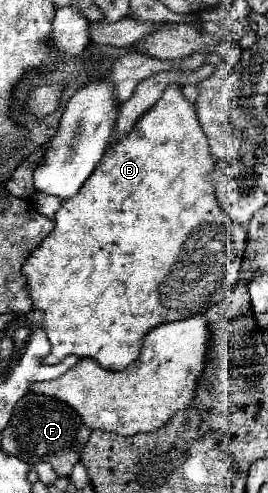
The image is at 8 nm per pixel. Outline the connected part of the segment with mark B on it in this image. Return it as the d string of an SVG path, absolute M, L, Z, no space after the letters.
M170 85L164 91L162 99L138 119L134 129L124 139L120 139L108 153L104 153L102 161L98 163L94 173L86 179L86 185L82 185L78 195L62 201L60 209L54 215L54 223L56 223L54 231L46 237L46 241L42 241L42 245L26 259L26 263L22 267L22 273L26 277L26 287L28 287L28 293L32 299L32 309L38 309L44 313L42 327L46 329L46 335L52 345L50 355L46 355L46 359L42 359L44 365L54 365L54 363L60 363L66 355L76 355L76 357L90 357L100 367L104 367L108 371L124 371L132 361L138 359L142 339L150 329L154 329L162 323L188 319L192 315L204 313L210 305L224 299L224 295L218 295L218 293L224 293L238 283L246 235L242 231L242 243L232 241L234 237L230 231L230 221L222 213L222 209L218 207L214 187L206 179L214 171L216 165L218 165L218 161L214 161L214 157L210 155L208 139L198 123L194 105L186 101L186 97L182 95L182 89L178 85Z

